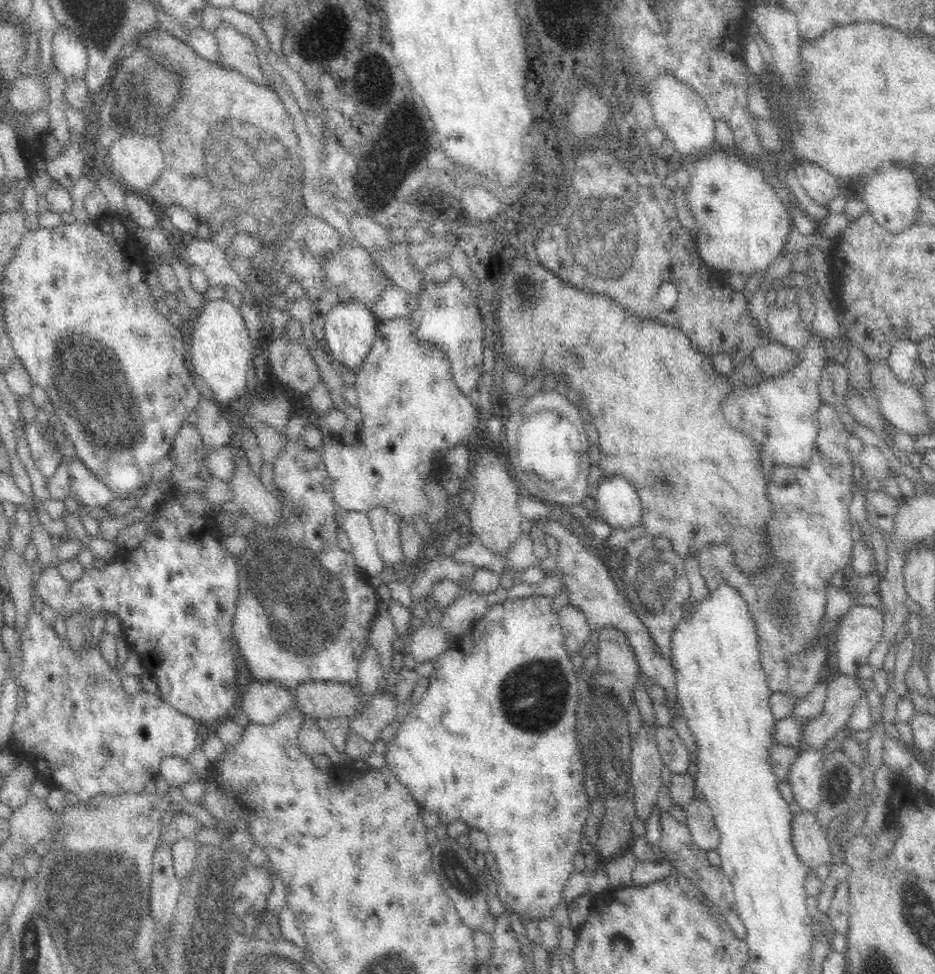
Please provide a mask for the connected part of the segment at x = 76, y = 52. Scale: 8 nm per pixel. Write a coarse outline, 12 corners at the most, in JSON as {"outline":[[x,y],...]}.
{"outline":[[58,28],[51,42],[56,69],[66,81],[87,70],[87,48]]}

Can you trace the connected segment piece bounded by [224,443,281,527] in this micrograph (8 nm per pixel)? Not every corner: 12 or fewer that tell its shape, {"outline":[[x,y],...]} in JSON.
{"outline":[[229,446],[234,474],[224,484],[242,513],[270,527],[279,500],[255,476],[243,449]]}

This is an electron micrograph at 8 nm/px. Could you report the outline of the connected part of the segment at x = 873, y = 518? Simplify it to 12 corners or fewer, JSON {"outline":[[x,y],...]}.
{"outline":[[878,490],[865,500],[870,526],[893,532],[898,501]]}

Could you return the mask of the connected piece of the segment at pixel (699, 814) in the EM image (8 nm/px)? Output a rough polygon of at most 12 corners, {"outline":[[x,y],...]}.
{"outline":[[707,803],[686,810],[694,846],[716,850],[719,834]]}

